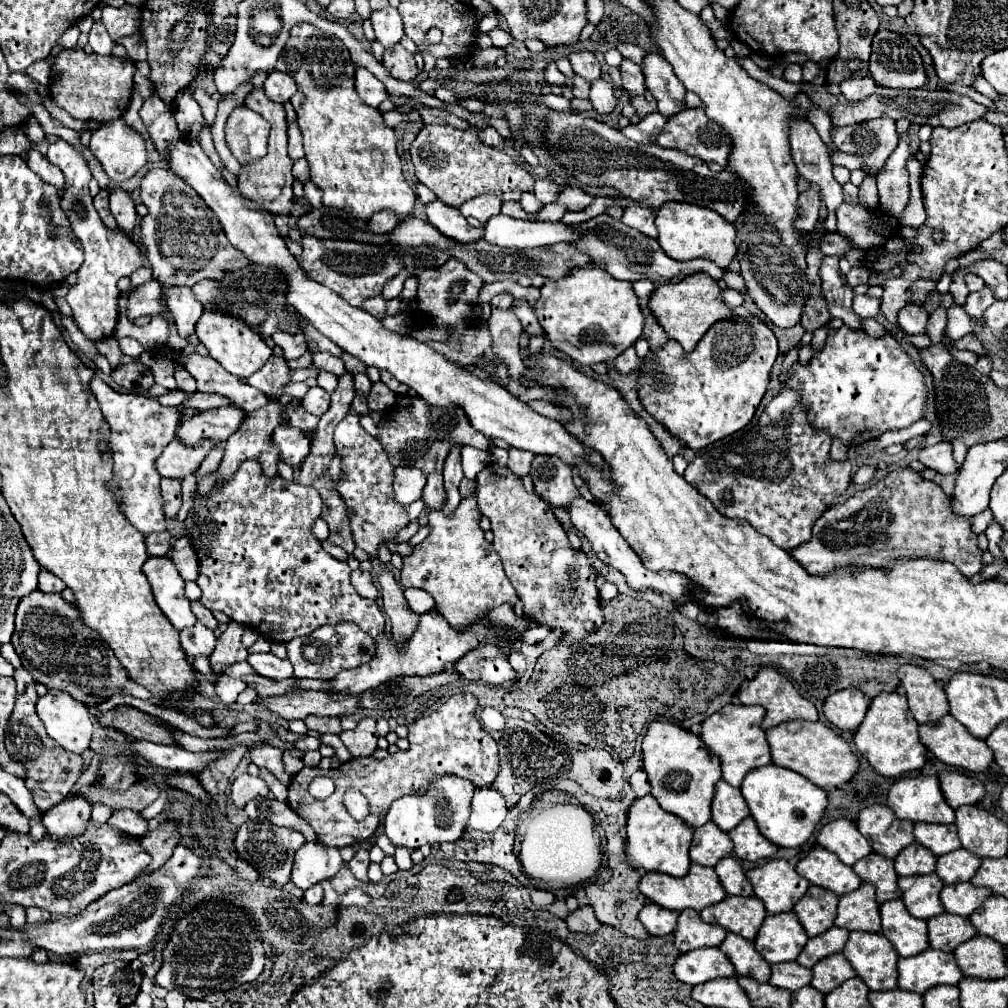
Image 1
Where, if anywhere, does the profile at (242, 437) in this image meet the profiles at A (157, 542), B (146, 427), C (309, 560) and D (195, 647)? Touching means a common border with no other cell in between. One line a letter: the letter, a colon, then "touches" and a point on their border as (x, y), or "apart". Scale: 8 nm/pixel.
A: apart
B: apart
C: touches (239, 467)
D: apart

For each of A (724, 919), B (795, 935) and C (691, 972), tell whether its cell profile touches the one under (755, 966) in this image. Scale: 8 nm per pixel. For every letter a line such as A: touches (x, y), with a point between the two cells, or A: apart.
A: touches (740, 934)
B: touches (759, 953)
C: touches (728, 959)

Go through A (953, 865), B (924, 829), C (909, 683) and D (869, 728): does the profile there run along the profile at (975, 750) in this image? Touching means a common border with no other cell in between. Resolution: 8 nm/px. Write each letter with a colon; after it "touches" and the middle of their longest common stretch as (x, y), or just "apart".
A: apart
B: apart
C: touches (935, 721)
D: touches (919, 738)

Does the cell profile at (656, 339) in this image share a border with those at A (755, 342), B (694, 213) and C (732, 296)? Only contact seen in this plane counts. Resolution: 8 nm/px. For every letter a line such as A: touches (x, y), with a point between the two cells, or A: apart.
A: touches (659, 347)
B: apart
C: apart

